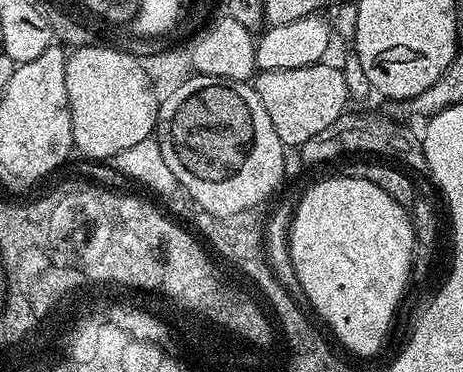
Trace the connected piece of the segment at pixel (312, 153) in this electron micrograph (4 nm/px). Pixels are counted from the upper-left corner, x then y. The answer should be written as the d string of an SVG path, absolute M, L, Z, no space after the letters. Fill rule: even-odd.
M352 111L342 113L326 130L319 131L307 139L306 143L298 146L297 153L303 162L311 165L327 163L349 153L369 153L383 155L385 157L382 158L399 162L412 172L427 171L426 153L423 151L421 137L418 134L415 135L409 128L397 125L387 117L367 113L353 114Z

